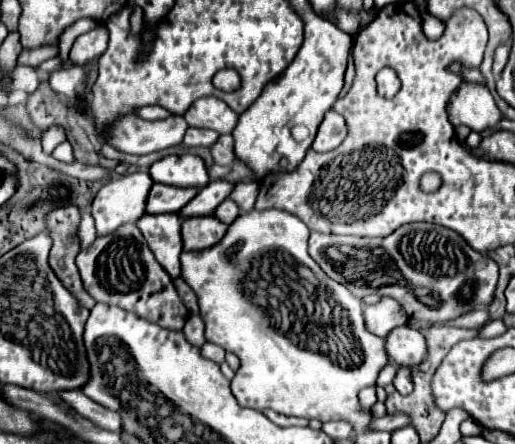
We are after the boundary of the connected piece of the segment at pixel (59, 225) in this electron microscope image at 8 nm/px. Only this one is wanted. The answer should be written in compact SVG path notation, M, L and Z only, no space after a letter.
M64 206L46 216L46 228L50 230L50 236L54 240L54 246L50 250L50 266L70 292L86 308L92 308L96 300L84 290L78 268L74 264L74 258L80 252L80 240L76 236L78 226L80 226L80 210L76 206Z

